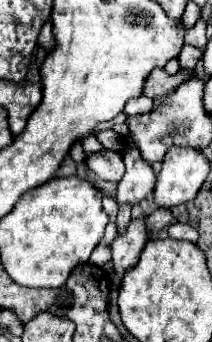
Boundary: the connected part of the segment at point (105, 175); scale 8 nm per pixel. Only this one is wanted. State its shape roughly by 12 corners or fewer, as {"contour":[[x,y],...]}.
{"contour":[[114,150],[88,154],[88,168],[102,180],[120,182],[122,154]]}

